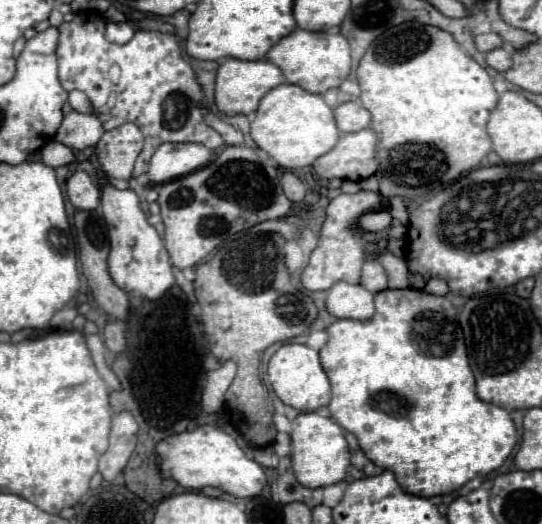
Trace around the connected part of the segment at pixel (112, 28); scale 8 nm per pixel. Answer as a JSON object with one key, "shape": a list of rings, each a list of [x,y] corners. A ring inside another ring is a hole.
{"shape":[[[108,23],[106,25],[106,39],[110,43],[118,43],[118,45],[124,45],[132,39],[134,35],[134,29],[126,23]]]}

